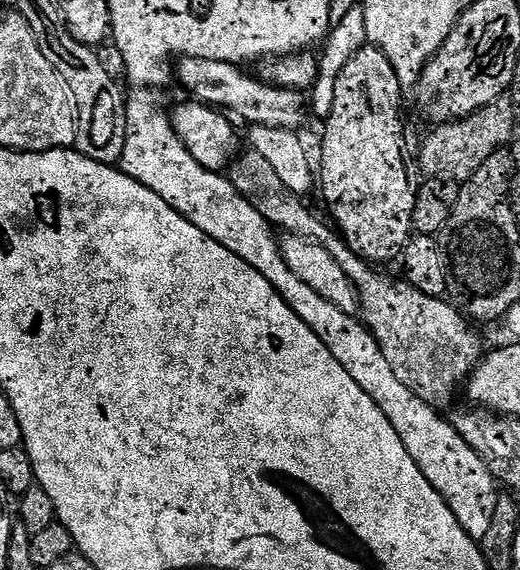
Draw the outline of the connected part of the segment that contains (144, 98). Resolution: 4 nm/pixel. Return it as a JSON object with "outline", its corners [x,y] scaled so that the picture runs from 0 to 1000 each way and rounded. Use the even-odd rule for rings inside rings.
{"outline":[[[260,154],[248,161],[242,177],[244,240],[240,242],[240,263],[227,286],[233,300],[248,305],[248,312],[287,326],[287,333],[310,340],[310,347],[317,347],[325,354],[325,361],[333,361],[333,368],[340,368],[340,375],[363,382],[363,389],[371,389],[371,396],[379,396],[379,404],[394,404],[394,411],[402,411],[402,418],[425,425],[425,432],[433,432],[433,439],[448,439],[448,446],[456,446],[460,456],[479,460],[479,467],[487,467],[487,474],[500,477],[521,496],[525,509],[533,509],[533,516],[540,516],[540,523],[548,523],[548,530],[560,539],[563,551],[571,551],[571,558],[579,558],[579,565],[587,565],[587,572],[594,572],[602,579],[602,586],[610,586],[610,593],[617,593],[617,600],[625,600],[633,621],[640,621],[640,628],[648,628],[648,635],[656,635],[656,642],[663,642],[663,649],[671,649],[671,663],[679,663],[679,670],[687,670],[687,677],[694,677],[694,684],[702,684],[702,691],[710,691],[710,698],[717,698],[717,705],[725,705],[725,712],[733,712],[733,726],[740,726],[740,733],[748,733],[756,754],[763,754],[771,775],[779,775],[779,789],[787,789],[787,804],[794,804],[794,811],[802,811],[810,832],[817,832],[817,839],[825,839],[825,853],[833,853],[833,860],[840,860],[840,867],[848,867],[848,874],[856,874],[863,895],[871,895],[879,916],[887,916],[894,932],[915,951],[927,951],[942,919],[948,918],[948,895],[956,888],[962,865],[952,863],[956,844],[940,832],[933,811],[913,795],[910,782],[902,782],[902,775],[894,775],[894,768],[887,768],[887,761],[879,761],[879,754],[867,746],[867,739],[858,728],[846,726],[833,712],[810,705],[810,698],[802,698],[802,691],[794,691],[794,684],[787,684],[787,677],[777,677],[765,667],[763,656],[756,656],[756,642],[748,642],[740,621],[733,621],[733,607],[723,600],[717,584],[706,577],[704,568],[685,560],[677,549],[658,547],[654,540],[640,537],[640,530],[617,523],[617,516],[610,516],[610,509],[602,509],[579,488],[571,488],[571,481],[563,481],[563,474],[556,474],[556,467],[544,458],[544,442],[537,437],[538,416],[525,395],[510,382],[502,382],[502,375],[494,375],[494,368],[487,368],[481,354],[458,344],[452,328],[440,321],[435,307],[410,305],[402,298],[394,298],[387,291],[387,284],[379,284],[379,277],[371,277],[371,270],[363,270],[356,249],[348,249],[348,242],[337,233],[323,191],[319,196],[298,177],[294,156]]]}

